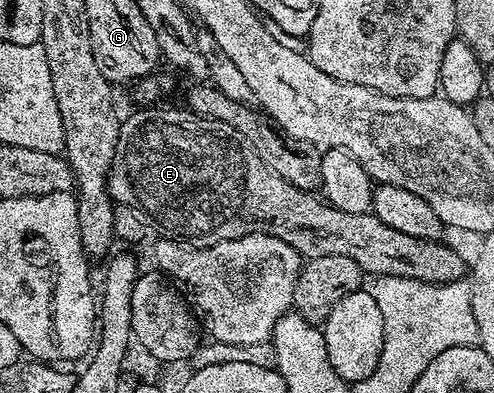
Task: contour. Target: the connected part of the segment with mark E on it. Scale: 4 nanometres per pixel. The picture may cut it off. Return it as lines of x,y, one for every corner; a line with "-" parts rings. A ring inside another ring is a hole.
152,108
147,113
144,113
149,113
148,118
144,114
132,114
129,118
125,117
121,121
120,131
118,132
118,144
116,145
114,160
112,161
112,171
108,174
108,193
112,195
113,203
129,206
130,208
138,208
155,229
157,226
161,230
159,233
163,237
173,238
175,242
184,242
187,246
198,247
213,246
219,242
241,238
247,234
263,232
272,234
286,244
296,247
297,250
303,252
308,258
317,258
318,256
350,256
350,260
354,260
354,264
358,264
358,268
362,268
365,275
368,276
402,276
403,278
414,278
423,282
458,282
465,277
466,262
464,266
463,256
458,251
451,250
448,246
443,246
443,241
406,236
406,232
397,232
396,229
390,228
390,224
382,224
382,220
378,220
378,216
374,213
354,214
350,211
338,210
335,206
320,198
319,202
316,199
317,195
315,193
294,188
294,184
282,180
282,176
278,176
278,172
274,172
266,164
262,164
258,152
254,152
254,148
244,139
242,132
230,128
230,124
222,124
222,120
203,118
200,114
194,114
187,108
181,108
181,110
156,109
160,108

